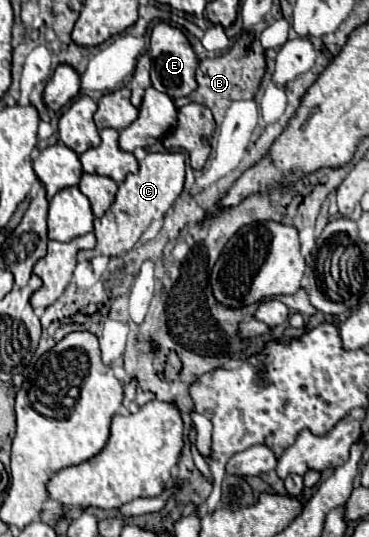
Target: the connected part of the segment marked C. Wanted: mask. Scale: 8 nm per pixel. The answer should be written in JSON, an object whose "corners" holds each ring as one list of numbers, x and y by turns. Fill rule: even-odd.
{"corners":[[169,151,169,153,147,153,145,159,139,161,139,171,131,173,117,189,115,201,105,211,103,217,95,219,95,237,97,245,89,251,79,251,77,259,85,261,95,255,121,255,133,249,133,245,139,241,141,233,149,227,149,223,157,217,163,217,165,211,173,205,173,201,183,191,185,181,185,155,181,151]]}

